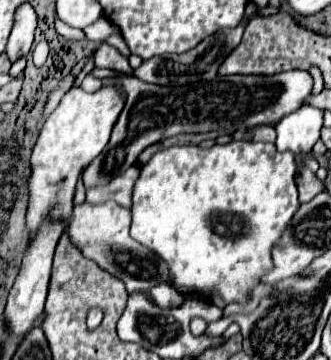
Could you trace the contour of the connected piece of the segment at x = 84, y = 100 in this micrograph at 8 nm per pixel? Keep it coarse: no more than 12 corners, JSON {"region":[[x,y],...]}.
{"region":[[71,87],[31,155],[27,227],[69,219],[125,105]]}

